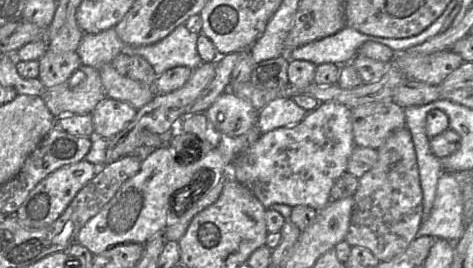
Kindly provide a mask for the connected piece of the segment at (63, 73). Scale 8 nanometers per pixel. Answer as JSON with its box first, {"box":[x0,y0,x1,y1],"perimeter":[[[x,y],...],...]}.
{"box":[38,50,82,88],"perimeter":[[[47,50],[38,64],[38,79],[45,88],[51,88],[68,80],[82,63],[76,52],[55,53]]]}

